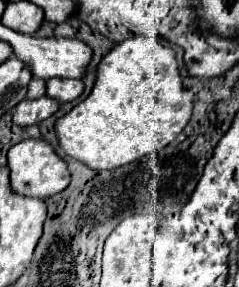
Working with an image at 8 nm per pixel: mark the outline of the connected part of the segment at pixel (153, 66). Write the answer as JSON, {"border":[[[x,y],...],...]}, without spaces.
{"border":[[[150,37],[126,39],[114,45],[112,51],[100,61],[98,79],[88,99],[84,99],[68,115],[56,121],[60,147],[70,157],[82,161],[84,165],[92,169],[116,169],[136,159],[142,159],[146,155],[158,153],[166,145],[170,145],[188,125],[190,111],[182,109],[184,103],[180,103],[180,95],[186,95],[186,93],[182,87],[182,77],[178,71],[174,51]]]}

